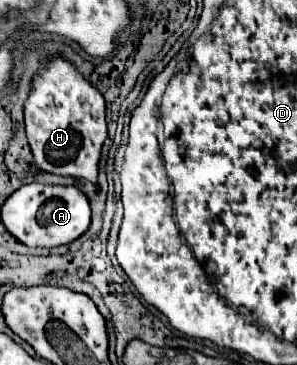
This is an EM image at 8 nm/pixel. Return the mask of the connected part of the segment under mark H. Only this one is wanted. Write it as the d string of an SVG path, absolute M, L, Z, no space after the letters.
M56 56L46 62L40 76L36 76L34 88L24 106L26 138L36 168L58 176L96 182L102 144L108 138L104 114L106 104L102 94L90 86L70 62Z

